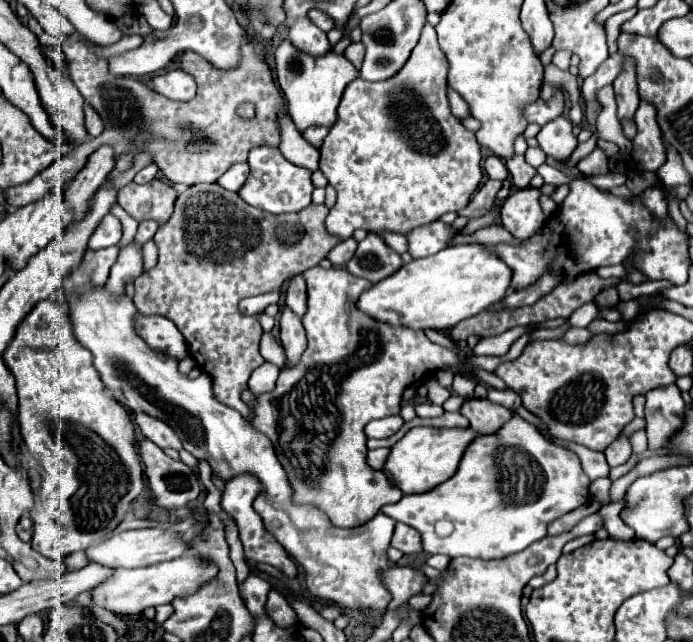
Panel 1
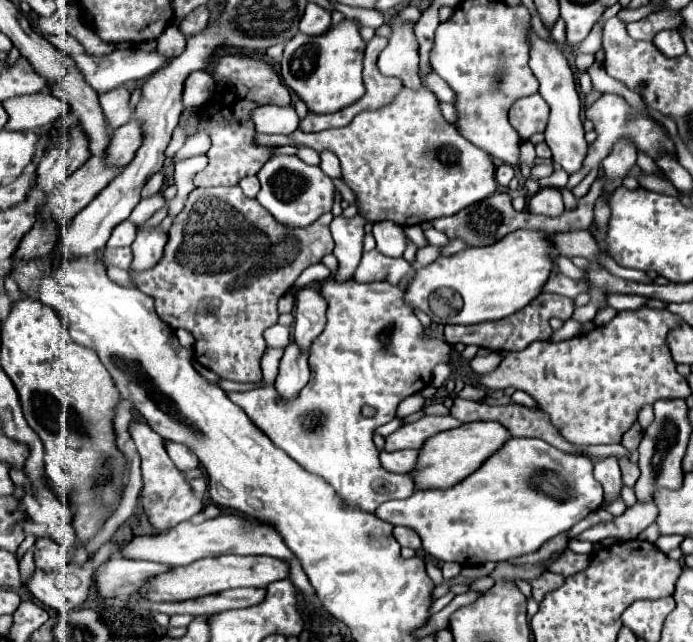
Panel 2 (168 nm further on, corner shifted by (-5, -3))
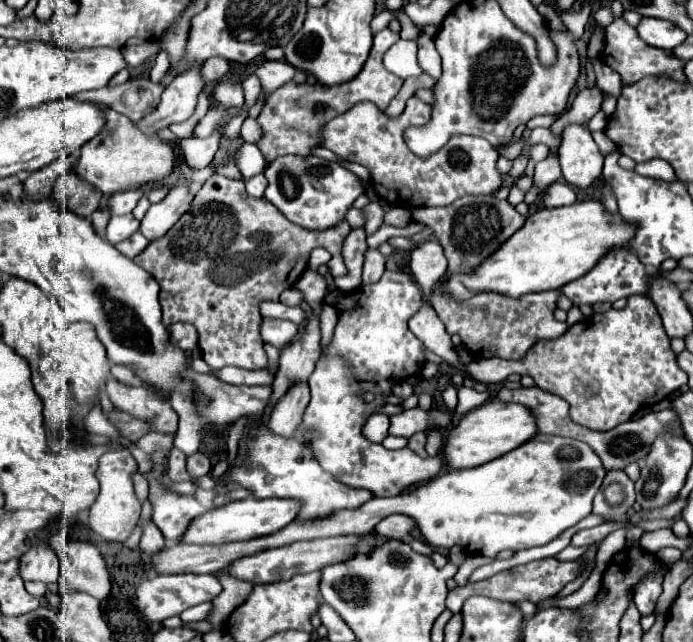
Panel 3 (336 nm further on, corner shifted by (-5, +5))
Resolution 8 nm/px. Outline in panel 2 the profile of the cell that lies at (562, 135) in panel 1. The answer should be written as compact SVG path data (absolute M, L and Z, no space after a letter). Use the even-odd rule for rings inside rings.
M529 26L529 52L531 52L529 66L531 66L535 78L541 84L539 94L543 96L543 100L551 108L549 124L547 124L547 130L545 130L545 142L553 152L553 160L557 164L561 164L567 174L579 172L583 168L583 160L587 156L587 142L583 138L585 132L583 132L583 122L579 118L581 102L579 102L579 94L575 90L573 72L567 64L567 58L559 50L559 46L553 40L539 38L531 26Z

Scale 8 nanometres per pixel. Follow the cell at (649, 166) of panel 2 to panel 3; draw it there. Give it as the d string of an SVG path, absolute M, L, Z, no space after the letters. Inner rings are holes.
M653 159L648 162L638 163L635 166L635 172L645 177L665 180L665 182L675 182L677 180L677 176L675 176L671 165L662 159Z

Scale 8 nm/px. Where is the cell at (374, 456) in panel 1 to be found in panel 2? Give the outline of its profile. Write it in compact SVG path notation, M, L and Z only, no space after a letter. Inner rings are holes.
M397 450L397 452L381 452L381 462L389 472L411 472L417 464L417 450Z

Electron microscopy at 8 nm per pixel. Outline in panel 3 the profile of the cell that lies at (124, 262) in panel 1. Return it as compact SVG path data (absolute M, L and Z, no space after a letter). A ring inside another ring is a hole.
M173 186L165 200L159 204L151 204L145 218L141 220L139 232L149 240L157 240L167 234L167 230L189 210L193 194L189 194L187 186Z

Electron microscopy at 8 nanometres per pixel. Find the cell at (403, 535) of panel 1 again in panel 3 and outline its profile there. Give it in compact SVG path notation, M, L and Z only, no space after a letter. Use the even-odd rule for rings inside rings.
M393 514L393 516L383 518L375 526L375 532L383 534L383 536L389 536L389 538L395 538L395 540L409 540L413 528L415 528L415 520L413 518L401 516L401 514Z

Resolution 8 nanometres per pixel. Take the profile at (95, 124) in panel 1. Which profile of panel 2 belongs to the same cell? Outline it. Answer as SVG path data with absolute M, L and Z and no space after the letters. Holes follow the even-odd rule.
M119 86L115 90L101 94L99 102L101 102L101 108L105 112L105 118L111 130L127 124L133 116L133 110L129 108L129 90L125 86Z

